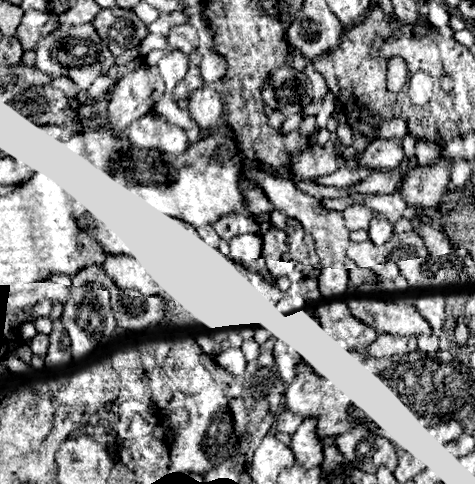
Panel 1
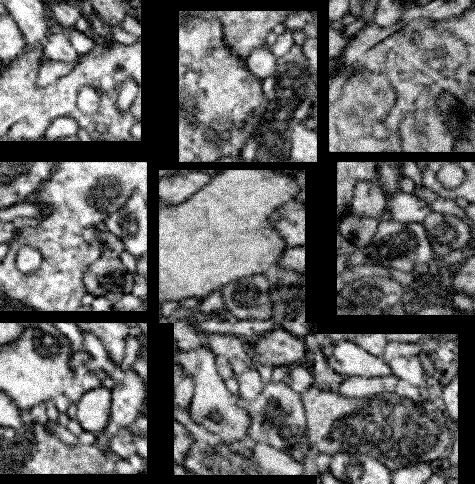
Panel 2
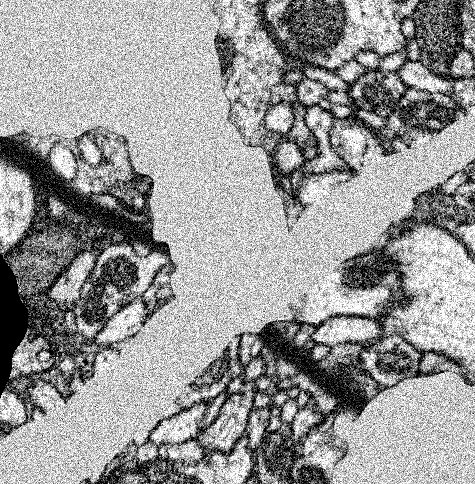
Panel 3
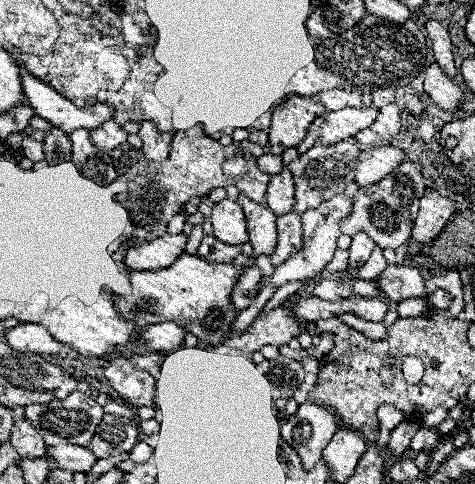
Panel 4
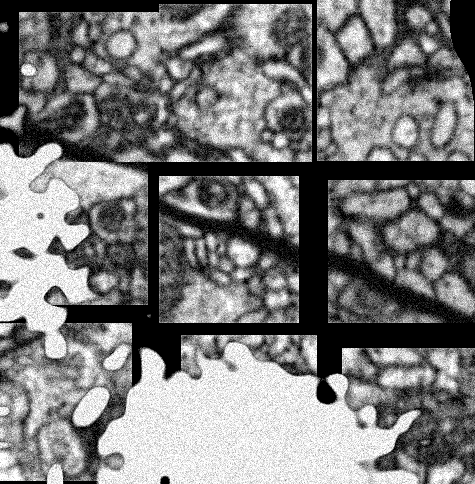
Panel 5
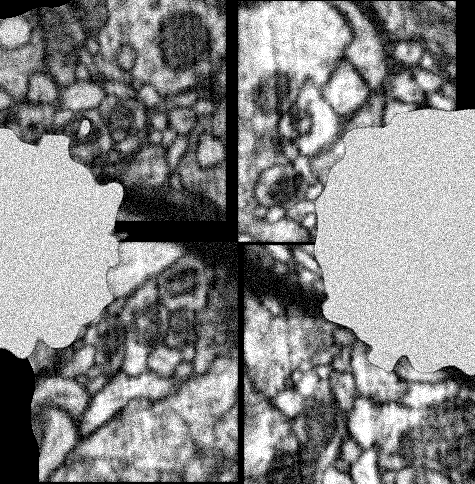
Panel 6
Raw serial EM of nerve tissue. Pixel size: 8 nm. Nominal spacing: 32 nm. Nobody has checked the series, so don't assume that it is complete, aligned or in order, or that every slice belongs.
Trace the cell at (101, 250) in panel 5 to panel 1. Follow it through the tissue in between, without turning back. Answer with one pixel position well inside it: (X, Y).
(89, 318)

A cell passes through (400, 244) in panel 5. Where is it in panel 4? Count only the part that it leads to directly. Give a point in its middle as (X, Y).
(399, 282)

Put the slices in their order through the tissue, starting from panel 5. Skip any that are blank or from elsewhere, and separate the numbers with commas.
5, 2, 6, 4, 3, 1

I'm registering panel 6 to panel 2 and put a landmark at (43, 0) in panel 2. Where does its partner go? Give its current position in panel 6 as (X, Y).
(385, 43)

